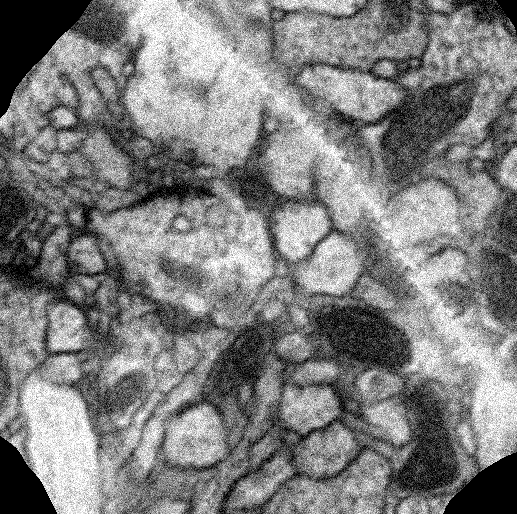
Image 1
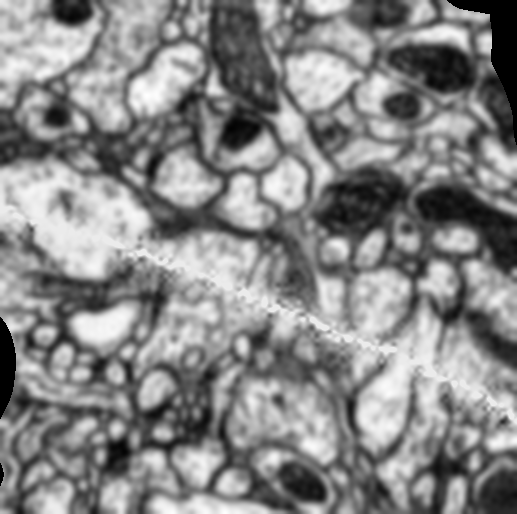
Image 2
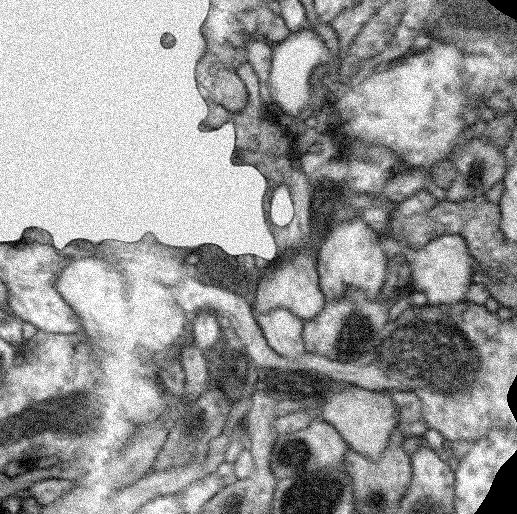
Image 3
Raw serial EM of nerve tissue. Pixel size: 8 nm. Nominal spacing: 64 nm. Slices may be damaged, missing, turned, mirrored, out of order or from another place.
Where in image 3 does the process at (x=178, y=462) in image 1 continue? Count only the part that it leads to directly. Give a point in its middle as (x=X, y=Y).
(x=87, y=287)

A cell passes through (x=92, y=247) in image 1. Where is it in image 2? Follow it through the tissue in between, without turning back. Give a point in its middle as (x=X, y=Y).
(x=155, y=391)

